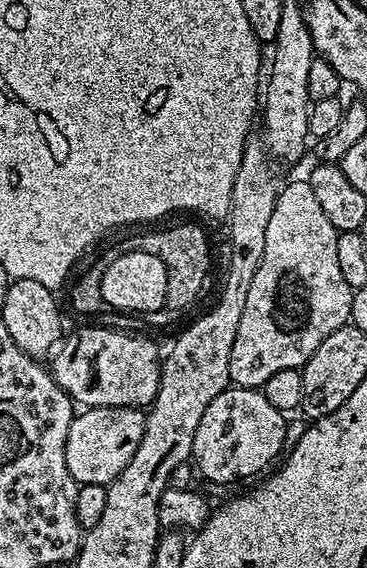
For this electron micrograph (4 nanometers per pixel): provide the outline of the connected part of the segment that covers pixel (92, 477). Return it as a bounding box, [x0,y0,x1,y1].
[66,406,146,486]

